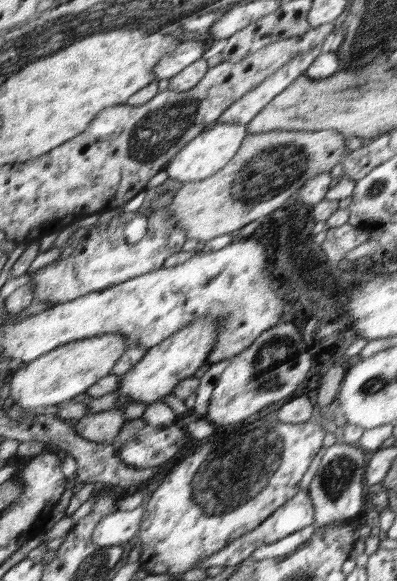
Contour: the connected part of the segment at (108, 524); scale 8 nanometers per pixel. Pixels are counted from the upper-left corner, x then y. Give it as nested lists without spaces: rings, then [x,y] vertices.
[[[145,507],[130,511],[113,511],[93,529],[92,540],[97,546],[126,544],[139,532]]]

